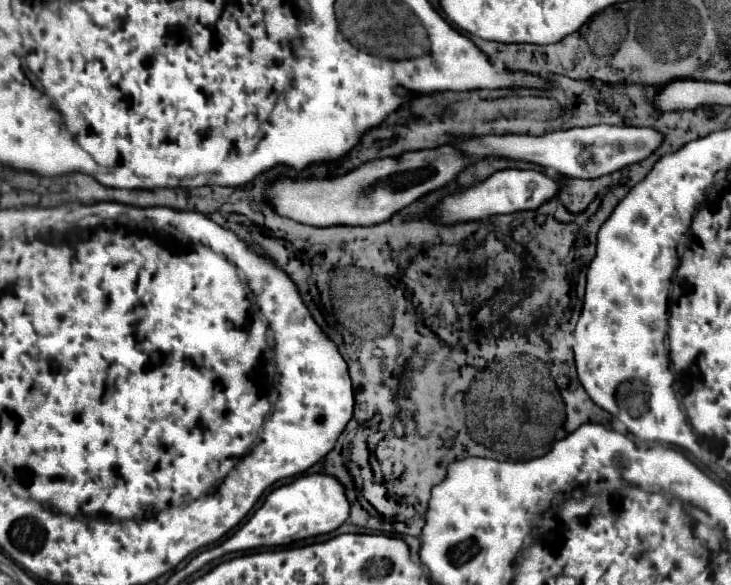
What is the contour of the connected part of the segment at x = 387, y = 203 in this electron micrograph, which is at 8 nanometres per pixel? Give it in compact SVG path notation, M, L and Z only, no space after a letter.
M444 144L434 150L406 152L400 158L382 158L366 162L360 168L338 178L290 180L280 178L268 188L268 200L280 216L310 226L372 226L388 220L394 212L410 206L420 196L440 190L454 182L458 174L474 164L458 146Z

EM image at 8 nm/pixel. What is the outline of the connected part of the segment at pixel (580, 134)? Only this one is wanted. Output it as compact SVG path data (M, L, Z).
M588 126L588 128L572 128L562 132L548 132L542 136L528 134L506 134L506 136L482 136L470 138L460 146L470 152L470 156L504 156L514 160L526 160L540 164L544 168L556 170L568 178L598 178L604 174L612 174L628 164L646 160L660 148L664 134L654 128L634 128L634 126Z

